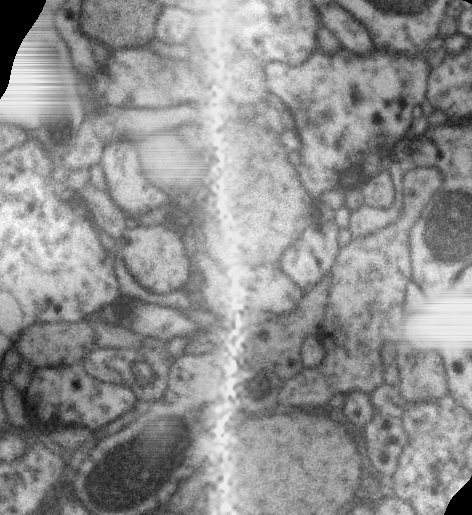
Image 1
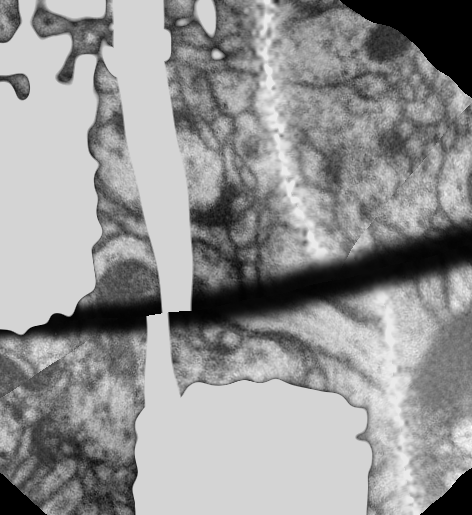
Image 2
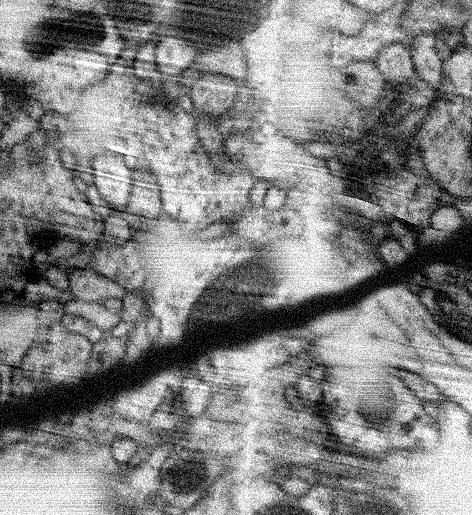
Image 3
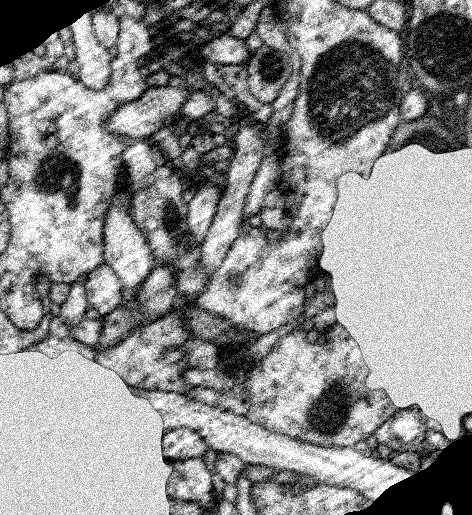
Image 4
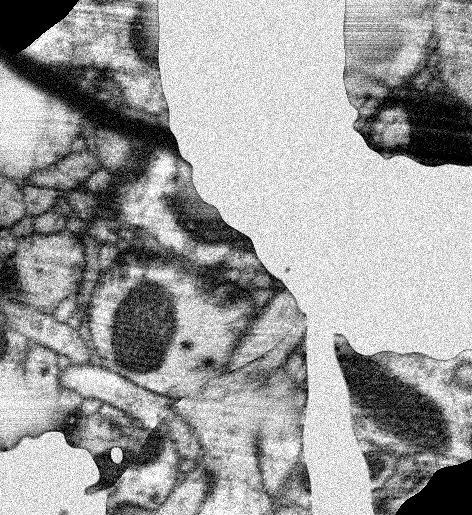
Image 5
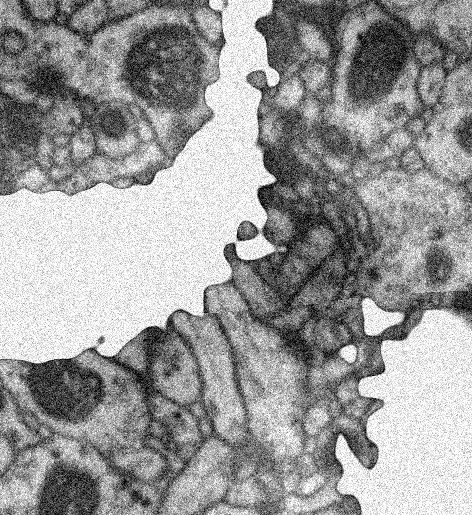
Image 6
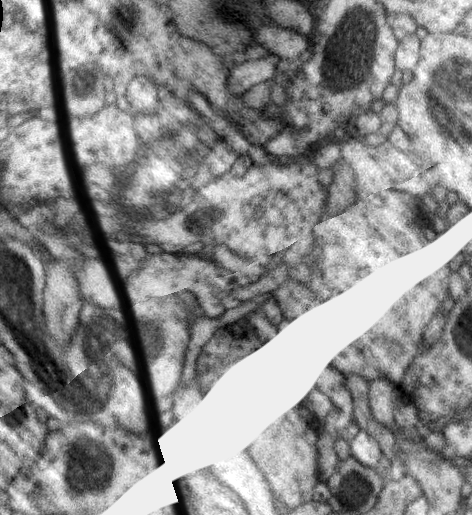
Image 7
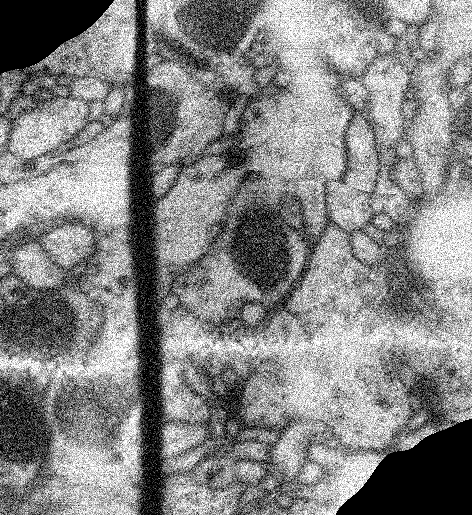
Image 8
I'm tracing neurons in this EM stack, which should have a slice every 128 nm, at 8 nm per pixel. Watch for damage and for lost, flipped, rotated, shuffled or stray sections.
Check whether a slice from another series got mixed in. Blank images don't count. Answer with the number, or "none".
1

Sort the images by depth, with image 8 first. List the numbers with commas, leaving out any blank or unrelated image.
8, 4, 6, 7, 2, 5, 3

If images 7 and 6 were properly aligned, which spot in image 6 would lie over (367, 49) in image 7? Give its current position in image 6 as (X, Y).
(388, 83)

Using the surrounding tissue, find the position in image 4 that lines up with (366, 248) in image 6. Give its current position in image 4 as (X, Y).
(298, 349)

